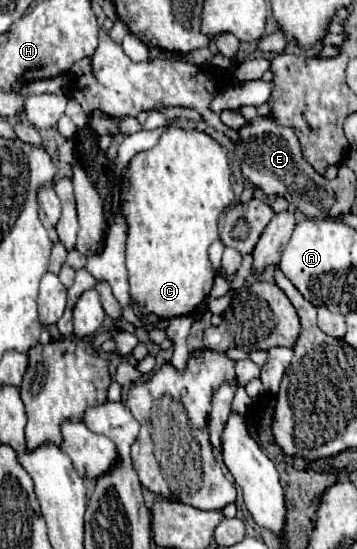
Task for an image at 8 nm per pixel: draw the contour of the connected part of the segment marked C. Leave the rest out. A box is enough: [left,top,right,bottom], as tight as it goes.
[123,127,233,319]

